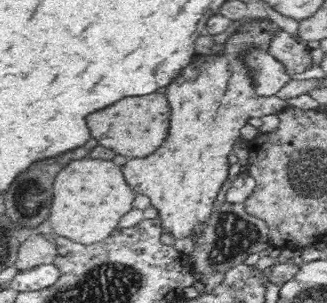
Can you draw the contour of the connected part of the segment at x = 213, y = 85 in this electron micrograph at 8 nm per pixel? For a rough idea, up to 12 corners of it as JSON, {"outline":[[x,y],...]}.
{"outline":[[252,22],[222,56],[194,55],[166,85],[164,143],[122,167],[164,233],[198,231],[252,117],[256,94],[237,53],[268,46]]}

